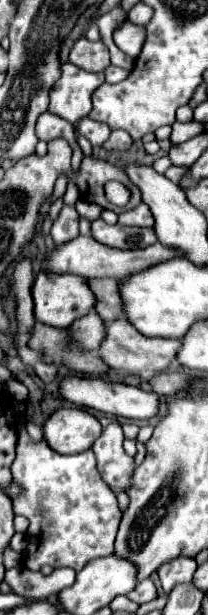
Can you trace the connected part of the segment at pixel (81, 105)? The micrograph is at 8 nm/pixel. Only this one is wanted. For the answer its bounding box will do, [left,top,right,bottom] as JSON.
[49,62,104,124]

